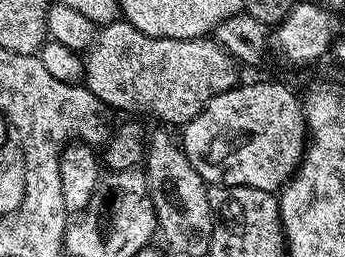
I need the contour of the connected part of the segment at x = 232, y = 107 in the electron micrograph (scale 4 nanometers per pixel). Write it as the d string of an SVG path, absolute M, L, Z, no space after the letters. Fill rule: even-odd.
M259 81L256 85L239 83L229 91L218 93L194 119L182 126L181 133L181 148L187 162L208 186L244 185L268 191L278 190L295 176L308 140L300 94L275 81Z

